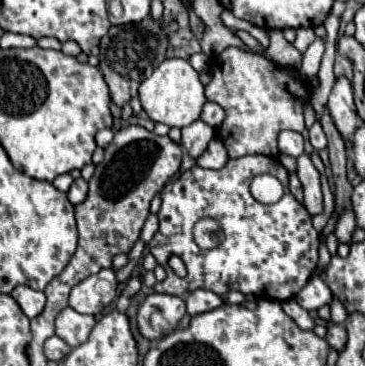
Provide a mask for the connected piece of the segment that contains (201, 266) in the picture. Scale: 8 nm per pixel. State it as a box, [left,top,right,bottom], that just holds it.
[149,154,319,302]

